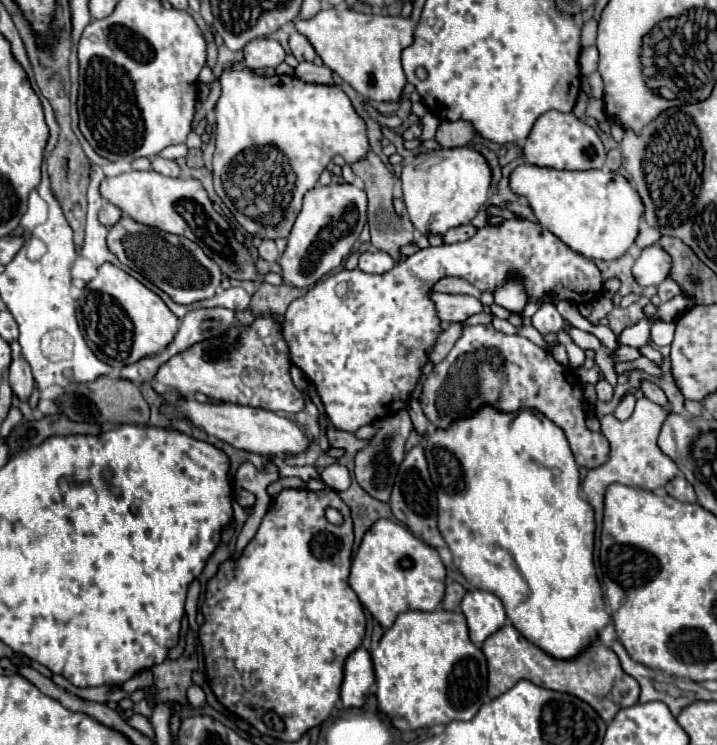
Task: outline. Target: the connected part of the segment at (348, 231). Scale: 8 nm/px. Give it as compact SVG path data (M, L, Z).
M351 184L315 186L305 194L303 208L289 234L287 248L279 260L281 278L295 288L315 286L327 272L335 270L343 258L351 252L353 244L367 222L367 198L365 192Z

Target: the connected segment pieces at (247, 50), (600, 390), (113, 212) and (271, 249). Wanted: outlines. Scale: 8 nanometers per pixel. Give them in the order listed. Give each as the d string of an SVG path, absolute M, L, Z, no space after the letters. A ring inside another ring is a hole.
M255 38L243 48L243 58L249 68L277 68L285 58L285 50L277 40Z
M603 378L603 380L599 380L597 384L595 384L595 388L597 388L597 396L599 396L599 400L603 400L603 402L609 402L611 398L613 398L613 386Z
M105 200L103 206L101 206L101 210L99 210L99 220L101 220L101 224L113 226L119 218L121 218L121 210L119 210L117 206L113 206L111 202Z
M263 240L261 246L259 246L259 256L265 258L267 262L275 262L279 258L279 252L277 252L277 246L275 246L275 240Z

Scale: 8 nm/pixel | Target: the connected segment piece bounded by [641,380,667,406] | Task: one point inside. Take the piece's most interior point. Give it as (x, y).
(653, 392)

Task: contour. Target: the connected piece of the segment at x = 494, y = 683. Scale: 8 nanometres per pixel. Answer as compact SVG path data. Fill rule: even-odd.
M507 622L503 628L499 628L495 634L491 634L483 642L483 654L487 658L487 672L489 672L489 696L497 698L509 688L513 688L519 680L529 680L541 688L557 690L557 692L567 692L583 702L589 702L593 710L605 720L611 722L613 716L627 706L637 704L639 700L639 684L635 678L623 672L619 658L615 652L605 648L601 642L591 644L581 656L573 660L557 660L545 654L541 648L525 640L519 630ZM509 676L509 680L507 680Z

